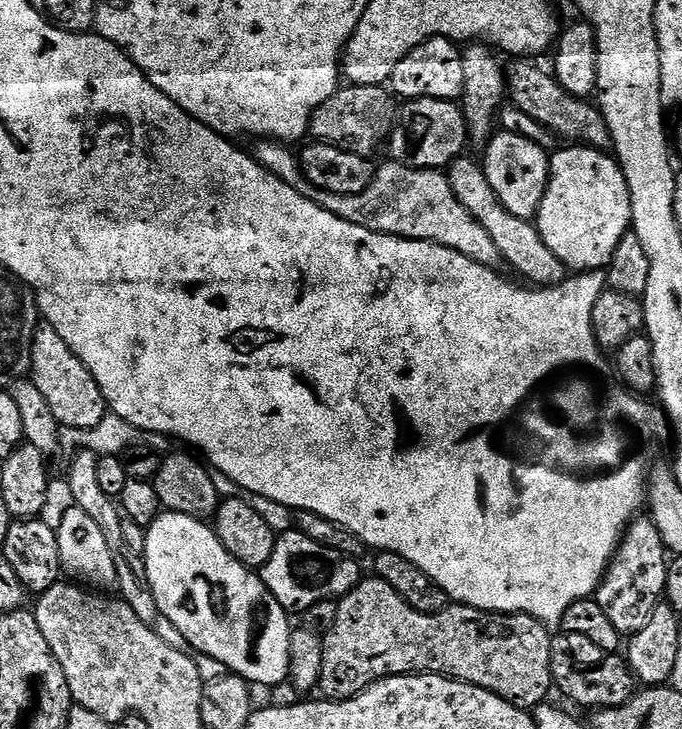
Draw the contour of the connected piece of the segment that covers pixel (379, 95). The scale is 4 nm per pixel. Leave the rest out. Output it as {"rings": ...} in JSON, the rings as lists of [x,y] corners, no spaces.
{"rings":[[[354,84],[341,87],[312,114],[310,136],[321,144],[333,144],[359,156],[375,157],[376,147],[391,137],[398,120],[398,104],[393,93],[379,84]]]}

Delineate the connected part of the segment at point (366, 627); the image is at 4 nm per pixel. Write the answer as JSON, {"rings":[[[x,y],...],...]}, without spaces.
{"rings":[[[379,578],[361,579],[354,590],[339,597],[334,626],[323,637],[324,658],[319,691],[329,700],[350,700],[368,691],[377,680],[388,676],[409,674],[435,674],[449,676],[464,684],[473,684],[500,696],[515,708],[535,710],[545,703],[548,691],[553,691],[552,637],[549,625],[533,616],[483,612],[467,608],[465,604],[453,603],[435,614],[414,610],[390,586]]]}

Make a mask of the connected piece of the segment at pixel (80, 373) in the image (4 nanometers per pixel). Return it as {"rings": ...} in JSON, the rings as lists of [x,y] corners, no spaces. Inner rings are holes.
{"rings":[[[46,322],[37,327],[32,339],[32,370],[30,379],[34,386],[38,386],[38,391],[46,398],[50,405],[50,410],[54,410],[54,418],[61,429],[77,428],[86,430],[98,426],[104,416],[109,415],[110,409],[98,382],[94,382],[94,374],[86,370],[86,366],[62,342],[58,330]]]}

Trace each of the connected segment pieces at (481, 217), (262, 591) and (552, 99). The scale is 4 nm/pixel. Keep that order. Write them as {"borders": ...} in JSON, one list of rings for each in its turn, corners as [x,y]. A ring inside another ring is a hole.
{"borders":[[[[461,158],[452,163],[446,172],[448,181],[458,202],[462,202],[462,206],[466,206],[470,214],[474,214],[482,230],[486,230],[486,234],[494,238],[494,246],[498,246],[503,263],[509,264],[514,271],[521,272],[525,276],[523,279],[533,285],[551,286],[562,283],[566,279],[564,264],[558,254],[554,254],[554,250],[550,250],[550,246],[542,242],[542,234],[536,229],[535,223],[514,218],[514,214],[510,214],[510,210],[506,210],[506,206],[502,206],[502,202],[494,194],[483,167],[477,161],[475,164],[468,159]]],[[[165,511],[146,529],[145,536],[148,537],[144,540],[144,572],[148,575],[145,576],[146,583],[152,588],[157,613],[159,613],[163,619],[170,621],[174,626],[178,626],[182,638],[186,638],[186,642],[190,642],[192,649],[199,653],[199,655],[209,656],[218,662],[222,662],[224,669],[229,673],[240,676],[243,680],[248,681],[249,684],[253,686],[259,686],[259,684],[280,684],[283,680],[285,683],[285,681],[289,679],[290,638],[292,637],[294,628],[293,625],[288,625],[288,620],[290,620],[289,613],[285,612],[284,607],[276,601],[274,594],[270,594],[270,590],[264,585],[259,575],[242,562],[235,560],[234,557],[224,549],[215,531],[213,531],[205,521],[195,520],[193,516]]],[[[516,58],[511,61],[506,68],[508,78],[507,99],[522,114],[530,114],[534,122],[546,126],[551,132],[555,132],[557,137],[566,139],[568,142],[579,142],[589,148],[599,148],[608,150],[612,147],[612,135],[606,126],[604,116],[600,113],[599,107],[595,103],[589,102],[583,96],[572,96],[556,80],[551,71],[543,72],[540,68],[535,68],[535,63],[524,58]]]]}

